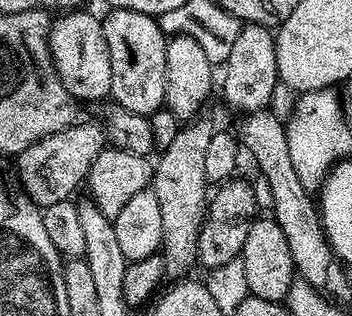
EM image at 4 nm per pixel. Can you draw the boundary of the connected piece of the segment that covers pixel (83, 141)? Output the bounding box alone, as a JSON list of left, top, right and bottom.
[17,120,107,209]

